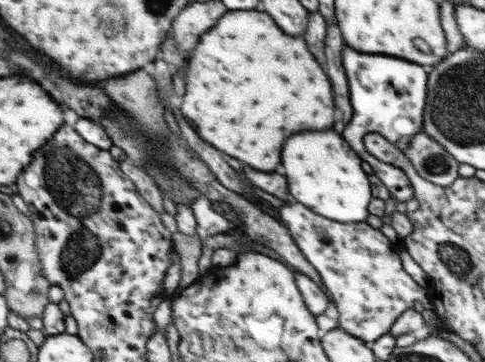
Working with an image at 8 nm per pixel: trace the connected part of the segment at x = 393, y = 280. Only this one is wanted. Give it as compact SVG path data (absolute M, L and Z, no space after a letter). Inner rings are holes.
M300 203L284 205L278 209L281 224L287 229L293 239L298 251L304 255L304 259L316 269L320 275L321 288L326 289L329 299L334 304L338 312L335 320L340 330L347 331L348 334L363 338L364 341L374 342L386 333L389 333L395 321L412 308L415 301L418 301L423 309L433 310L427 297L427 289L420 287L413 279L400 267L400 259L390 247L390 241L386 239L380 231L370 229L366 222L338 222L331 219L324 219L310 209L306 209Z

